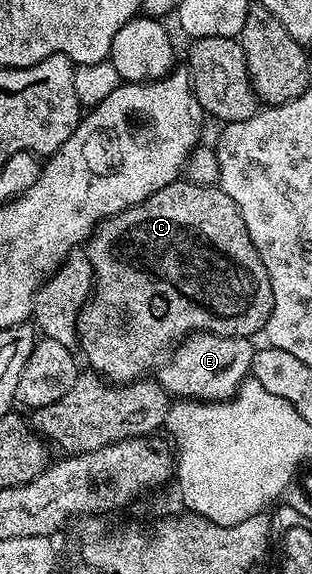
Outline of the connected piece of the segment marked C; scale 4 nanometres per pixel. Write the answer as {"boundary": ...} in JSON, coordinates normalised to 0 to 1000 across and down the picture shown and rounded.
{"boundary":[[[596,312],[558,315],[542,326],[516,326],[516,333],[478,340],[478,347],[346,378],[340,385],[317,387],[304,404],[276,422],[272,444],[298,469],[304,493],[292,519],[253,545],[247,601],[250,606],[266,606],[266,615],[292,634],[282,636],[288,648],[317,652],[333,664],[410,671],[417,664],[468,659],[481,652],[471,648],[484,641],[494,645],[513,634],[516,624],[538,610],[577,599],[590,587],[606,587],[615,580],[692,580],[702,587],[814,589],[817,578],[827,573],[833,578],[853,568],[875,535],[875,500],[862,493],[862,472],[849,472],[849,458],[837,458],[837,444],[824,444],[824,430],[811,430],[811,416],[798,416],[798,402],[785,402],[785,382],[772,382],[772,368],[760,368],[760,354],[747,354],[747,347],[734,347],[734,340],[721,340],[715,329],[686,321],[676,322],[635,322],[631,317],[596,315]]]}

